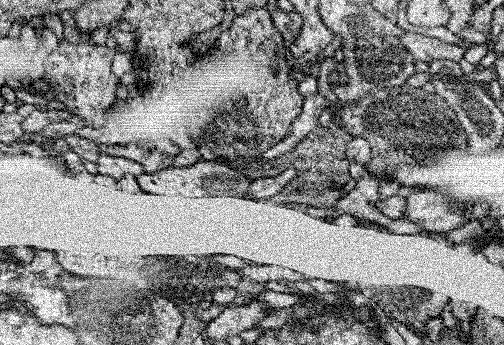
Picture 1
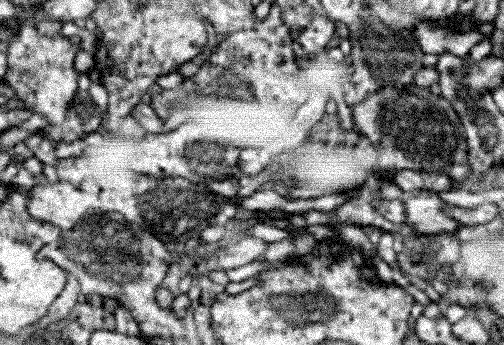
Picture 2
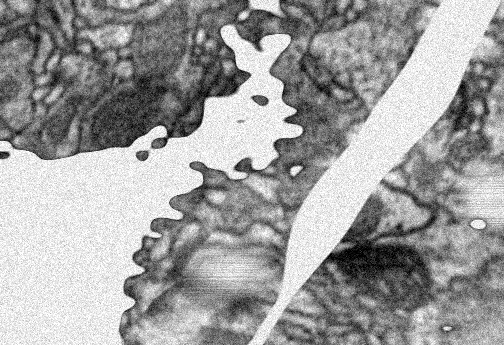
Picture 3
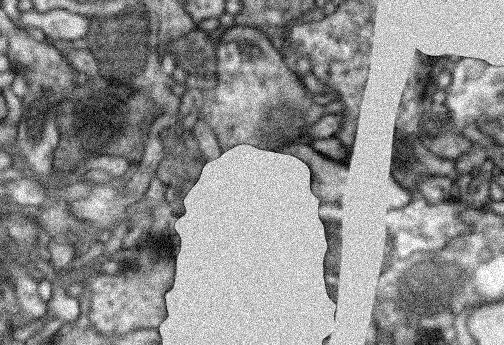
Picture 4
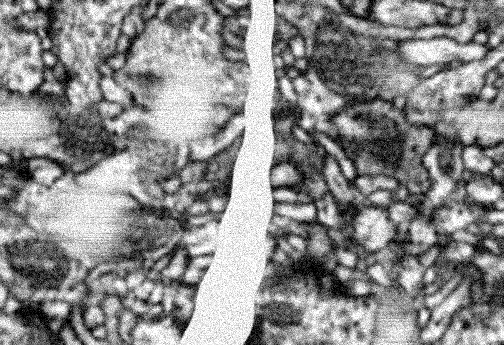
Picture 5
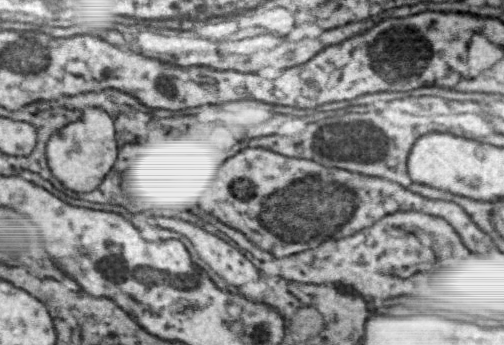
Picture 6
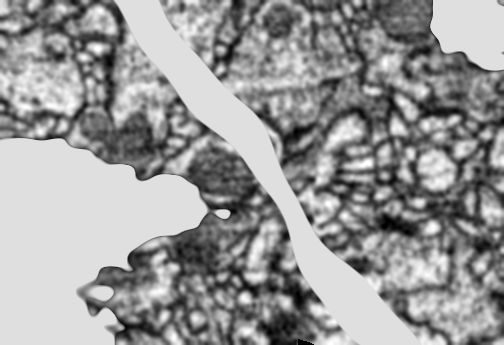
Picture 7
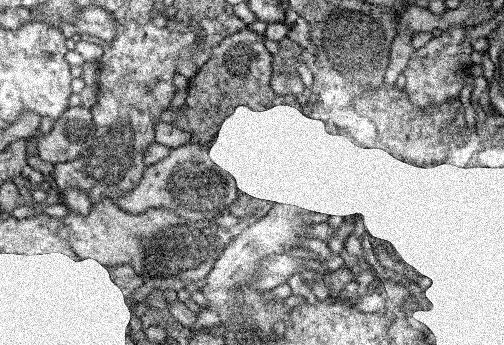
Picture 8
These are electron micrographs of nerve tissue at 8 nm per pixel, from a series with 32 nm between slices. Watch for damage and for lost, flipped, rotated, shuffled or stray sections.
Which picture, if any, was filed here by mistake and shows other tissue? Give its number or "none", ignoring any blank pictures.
6

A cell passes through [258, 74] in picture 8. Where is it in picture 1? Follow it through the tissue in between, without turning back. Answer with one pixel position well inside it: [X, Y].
[239, 133]

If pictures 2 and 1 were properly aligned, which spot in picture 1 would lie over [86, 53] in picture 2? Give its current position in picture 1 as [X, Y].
[124, 57]

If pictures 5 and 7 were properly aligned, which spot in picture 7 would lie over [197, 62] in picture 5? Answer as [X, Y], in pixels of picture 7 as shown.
[294, 59]

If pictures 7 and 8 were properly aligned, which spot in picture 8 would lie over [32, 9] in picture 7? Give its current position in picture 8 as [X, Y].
[30, 4]

